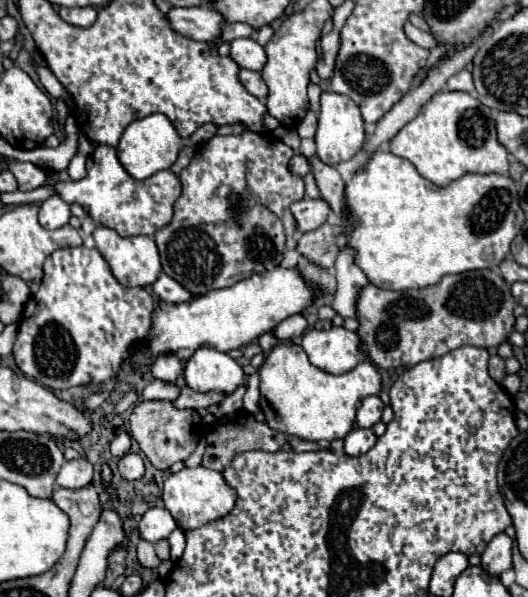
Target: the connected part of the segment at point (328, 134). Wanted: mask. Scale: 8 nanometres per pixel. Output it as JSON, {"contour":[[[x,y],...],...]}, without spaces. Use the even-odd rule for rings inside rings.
{"contour":[[[331,91],[321,93],[321,111],[319,111],[319,123],[315,133],[317,157],[327,165],[337,165],[341,161],[351,159],[363,147],[363,141],[365,141],[363,117],[359,113],[359,107],[353,103],[353,99]]]}

